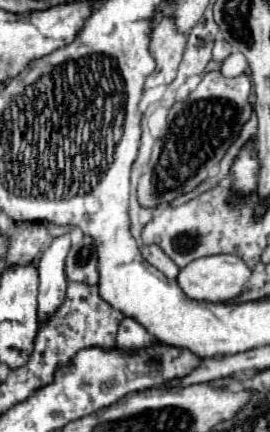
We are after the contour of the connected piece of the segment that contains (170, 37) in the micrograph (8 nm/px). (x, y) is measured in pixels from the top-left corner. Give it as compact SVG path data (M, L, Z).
M164 16L164 20L154 28L150 38L150 54L156 60L156 70L146 78L144 90L160 84L170 84L176 78L184 46L186 36L176 32L174 20L170 16Z

